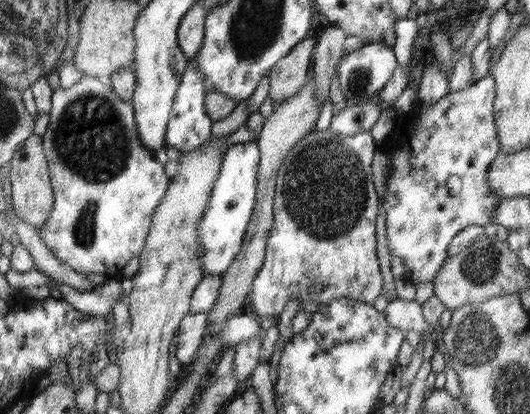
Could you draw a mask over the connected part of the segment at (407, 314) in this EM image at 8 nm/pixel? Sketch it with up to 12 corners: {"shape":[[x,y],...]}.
{"shape":[[399,298],[383,314],[394,328],[429,336],[422,305]]}

